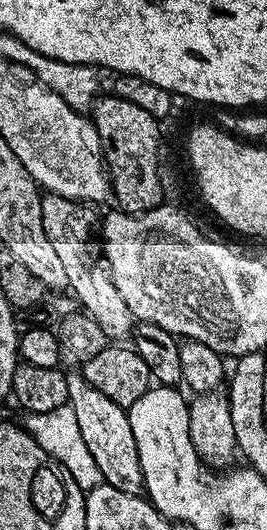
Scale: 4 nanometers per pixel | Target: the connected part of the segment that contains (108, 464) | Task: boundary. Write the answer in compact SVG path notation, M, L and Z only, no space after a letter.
M67 371L66 381L69 406L76 410L76 423L80 425L80 434L84 434L84 443L92 453L92 458L96 458L96 466L100 466L103 481L116 486L116 490L124 490L124 494L143 495L146 473L138 457L129 411L116 406L112 398L104 398L104 394L96 390L96 386L92 386L83 378L81 371Z

